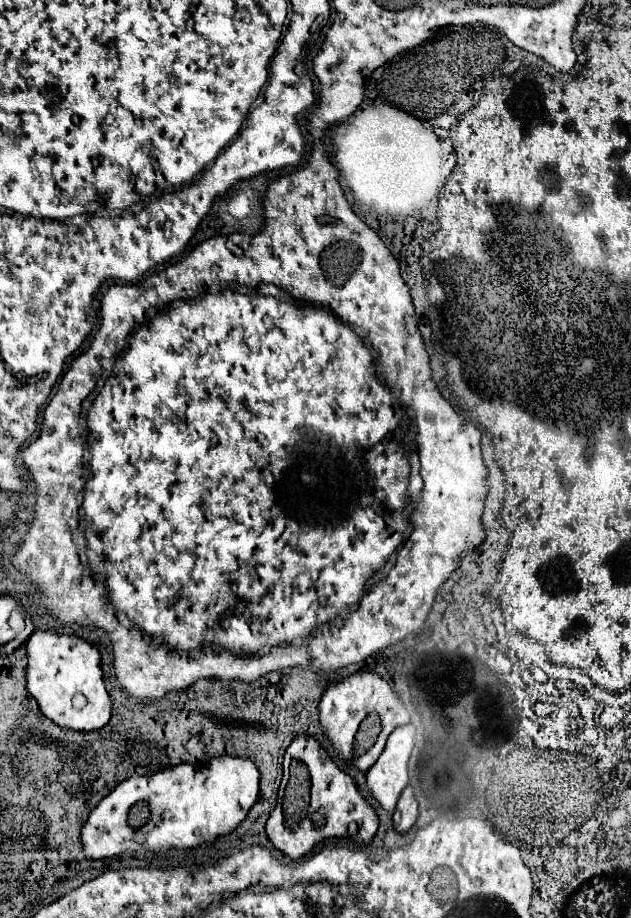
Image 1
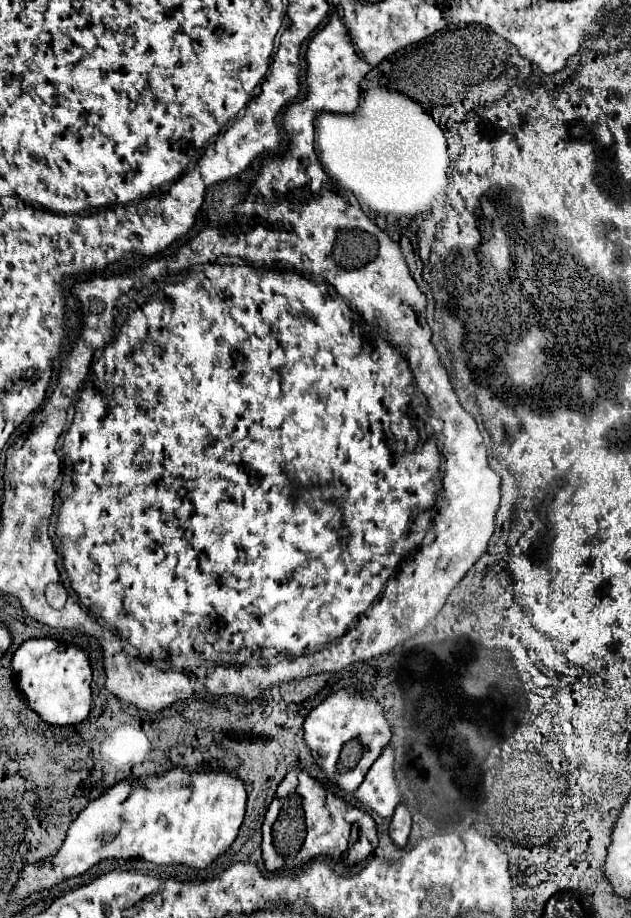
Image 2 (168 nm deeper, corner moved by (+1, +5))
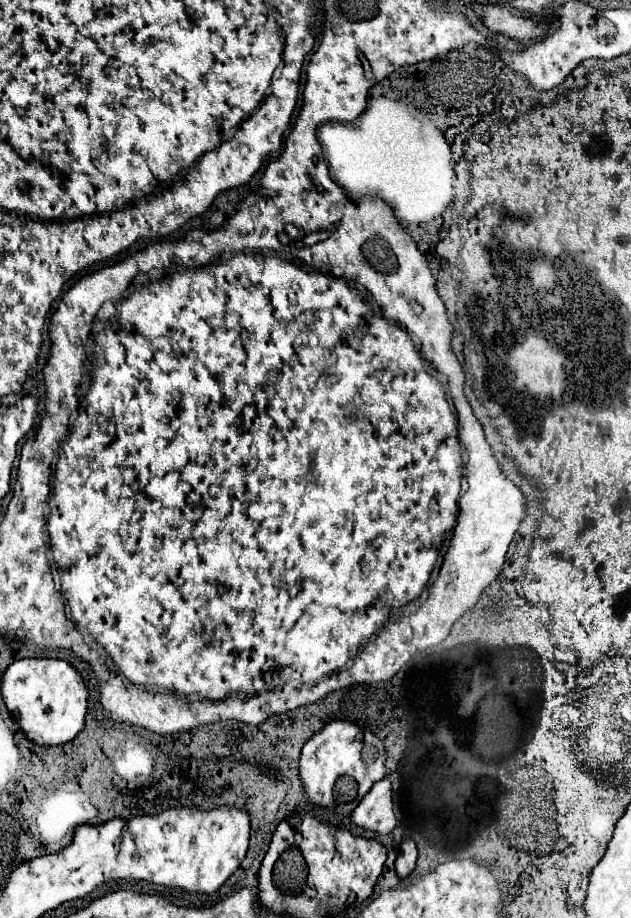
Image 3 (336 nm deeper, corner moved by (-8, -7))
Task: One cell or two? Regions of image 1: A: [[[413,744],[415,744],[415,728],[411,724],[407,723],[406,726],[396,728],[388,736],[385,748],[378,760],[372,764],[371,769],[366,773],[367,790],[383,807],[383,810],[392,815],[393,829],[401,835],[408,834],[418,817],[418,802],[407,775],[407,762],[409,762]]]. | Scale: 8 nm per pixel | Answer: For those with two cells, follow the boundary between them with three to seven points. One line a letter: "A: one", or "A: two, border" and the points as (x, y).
A: two, border (409, 786), (400, 794), (391, 814)

